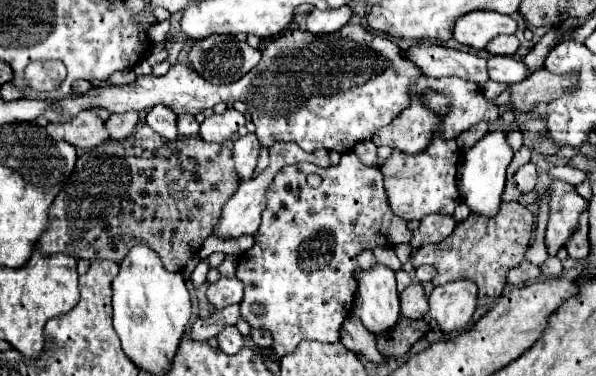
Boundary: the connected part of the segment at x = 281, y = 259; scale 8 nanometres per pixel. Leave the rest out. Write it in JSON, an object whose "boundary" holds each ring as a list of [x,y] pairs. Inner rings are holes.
{"boundary":[[[350,150],[344,152],[338,166],[320,168],[312,162],[300,162],[296,166],[284,168],[272,188],[268,190],[268,206],[262,214],[260,230],[254,234],[256,242],[250,250],[246,250],[238,258],[236,276],[244,282],[244,300],[240,302],[242,318],[252,328],[264,328],[274,338],[276,356],[286,356],[294,352],[298,342],[316,340],[316,342],[338,342],[340,326],[344,318],[352,310],[354,292],[358,288],[356,272],[360,270],[356,256],[362,250],[374,250],[378,246],[392,248],[396,242],[410,242],[412,232],[406,226],[406,220],[394,216],[388,206],[388,198],[384,192],[384,178],[376,166],[366,166],[360,158]],[[320,174],[322,184],[318,188],[308,186],[306,176]],[[260,302],[266,308],[264,316],[256,316],[252,312],[252,304]]]}

